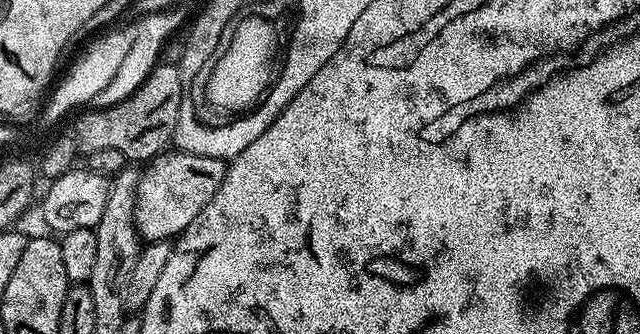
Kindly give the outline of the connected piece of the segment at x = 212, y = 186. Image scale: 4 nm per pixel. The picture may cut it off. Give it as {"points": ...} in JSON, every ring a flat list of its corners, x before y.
{"points":[[178,150,164,151,144,168,135,192,135,219,140,237,147,242,182,236,189,222,209,206,227,173,224,161]]}

